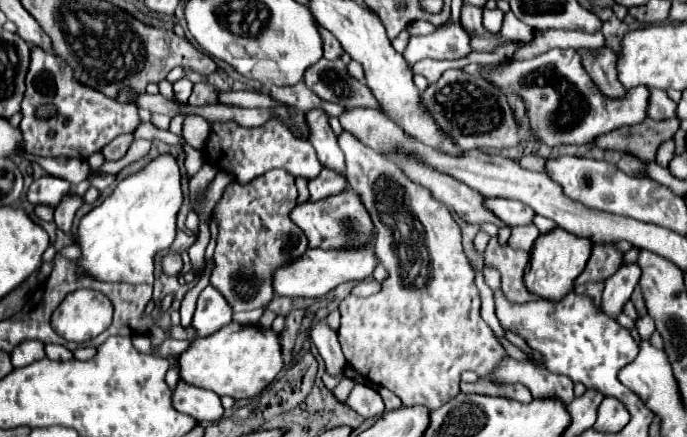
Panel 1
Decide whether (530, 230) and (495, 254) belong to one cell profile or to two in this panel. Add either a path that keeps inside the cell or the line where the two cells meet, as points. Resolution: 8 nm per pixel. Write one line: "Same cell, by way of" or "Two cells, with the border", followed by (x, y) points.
Two cells, with the border (507, 244), (509, 244), (509, 246), (511, 248), (514, 248), (515, 250), (529, 252)

